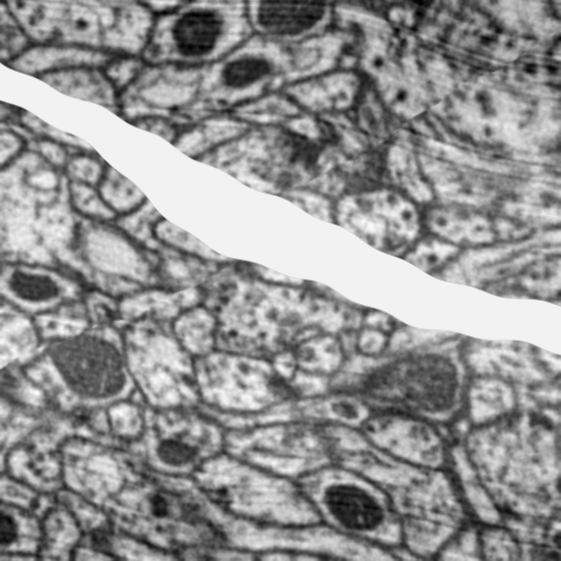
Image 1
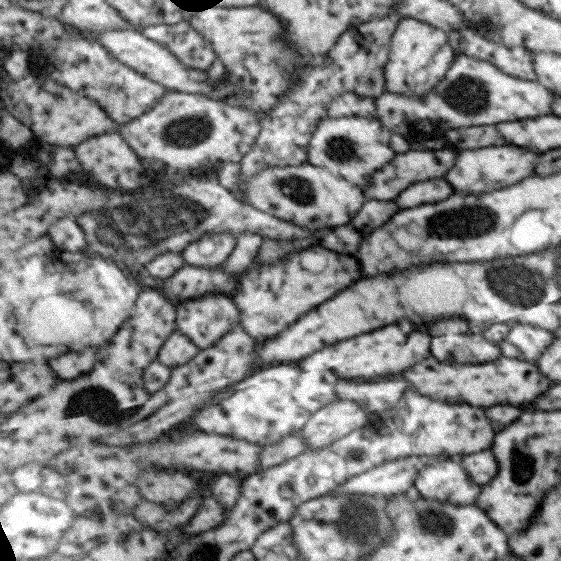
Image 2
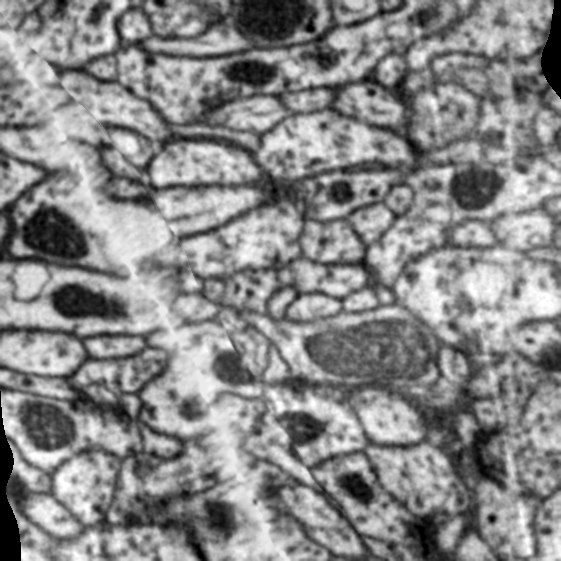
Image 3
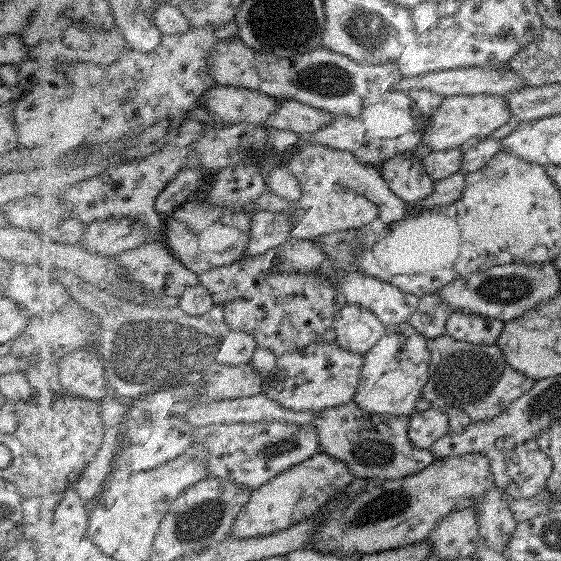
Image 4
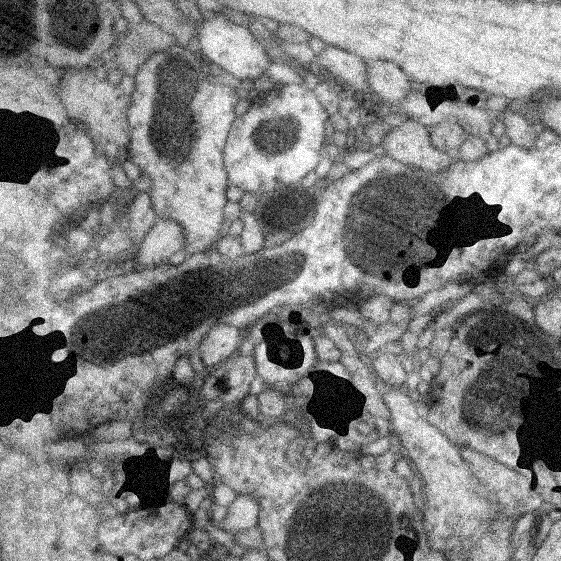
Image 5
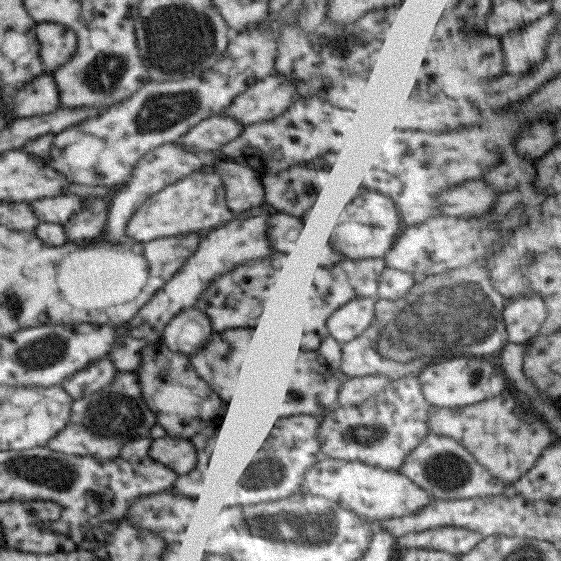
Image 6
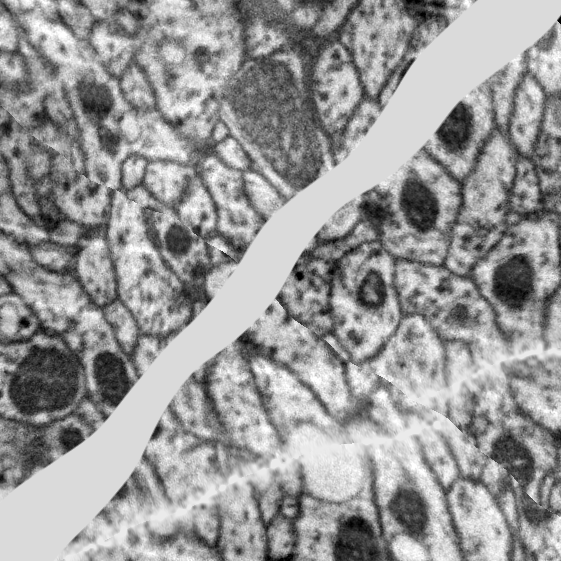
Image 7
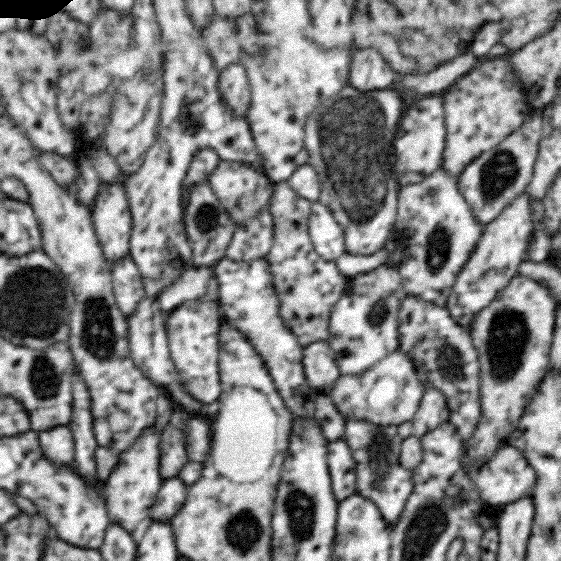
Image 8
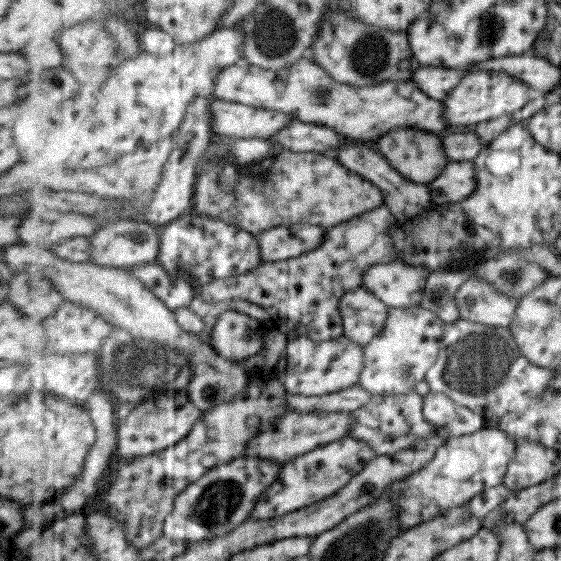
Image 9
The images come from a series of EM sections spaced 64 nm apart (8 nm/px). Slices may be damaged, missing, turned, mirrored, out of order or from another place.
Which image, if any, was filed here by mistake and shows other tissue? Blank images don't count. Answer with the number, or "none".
5

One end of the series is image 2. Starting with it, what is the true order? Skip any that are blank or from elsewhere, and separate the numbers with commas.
2, 3, 7, 8, 6, 4, 1, 9

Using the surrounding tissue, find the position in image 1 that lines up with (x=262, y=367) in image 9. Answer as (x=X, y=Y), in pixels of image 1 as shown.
(x=297, y=386)

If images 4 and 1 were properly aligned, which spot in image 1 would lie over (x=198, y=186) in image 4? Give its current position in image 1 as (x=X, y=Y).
(x=390, y=174)

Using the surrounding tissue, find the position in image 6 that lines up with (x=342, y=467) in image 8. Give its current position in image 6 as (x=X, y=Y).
(x=98, y=380)

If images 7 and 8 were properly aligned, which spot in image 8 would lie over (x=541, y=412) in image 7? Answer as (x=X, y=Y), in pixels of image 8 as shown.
(x=478, y=482)

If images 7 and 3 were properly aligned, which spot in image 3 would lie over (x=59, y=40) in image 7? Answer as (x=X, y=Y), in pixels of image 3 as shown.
(x=544, y=182)

